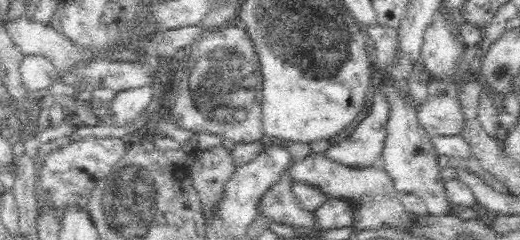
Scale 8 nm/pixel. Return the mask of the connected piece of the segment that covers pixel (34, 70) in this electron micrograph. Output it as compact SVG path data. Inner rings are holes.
M25 56L18 65L19 78L23 90L43 91L60 80L55 66L43 56Z

